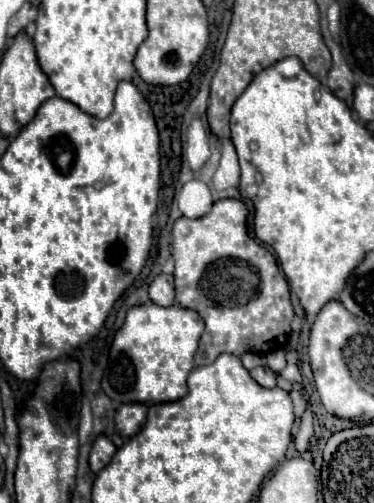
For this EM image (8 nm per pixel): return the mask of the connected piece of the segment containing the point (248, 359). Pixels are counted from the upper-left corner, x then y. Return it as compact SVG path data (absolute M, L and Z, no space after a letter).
M245 353L241 357L241 362L243 366L250 371L252 368L256 366L267 366L265 356L260 356L254 353Z

